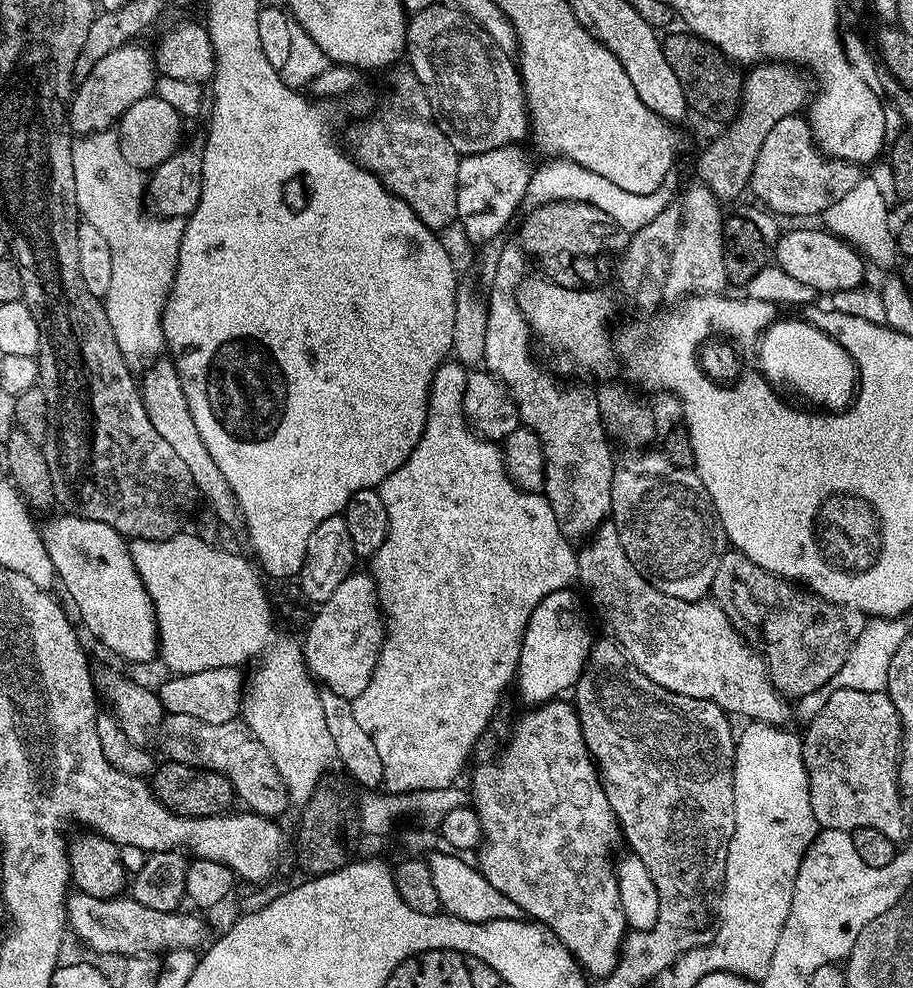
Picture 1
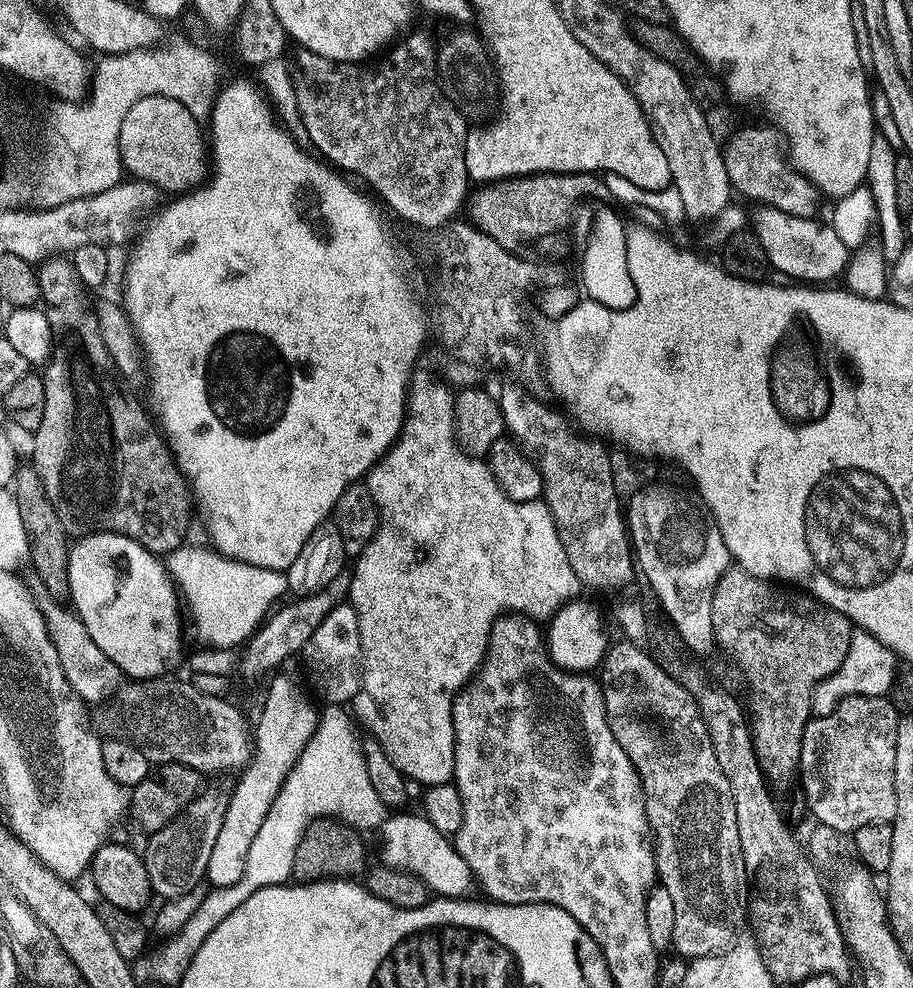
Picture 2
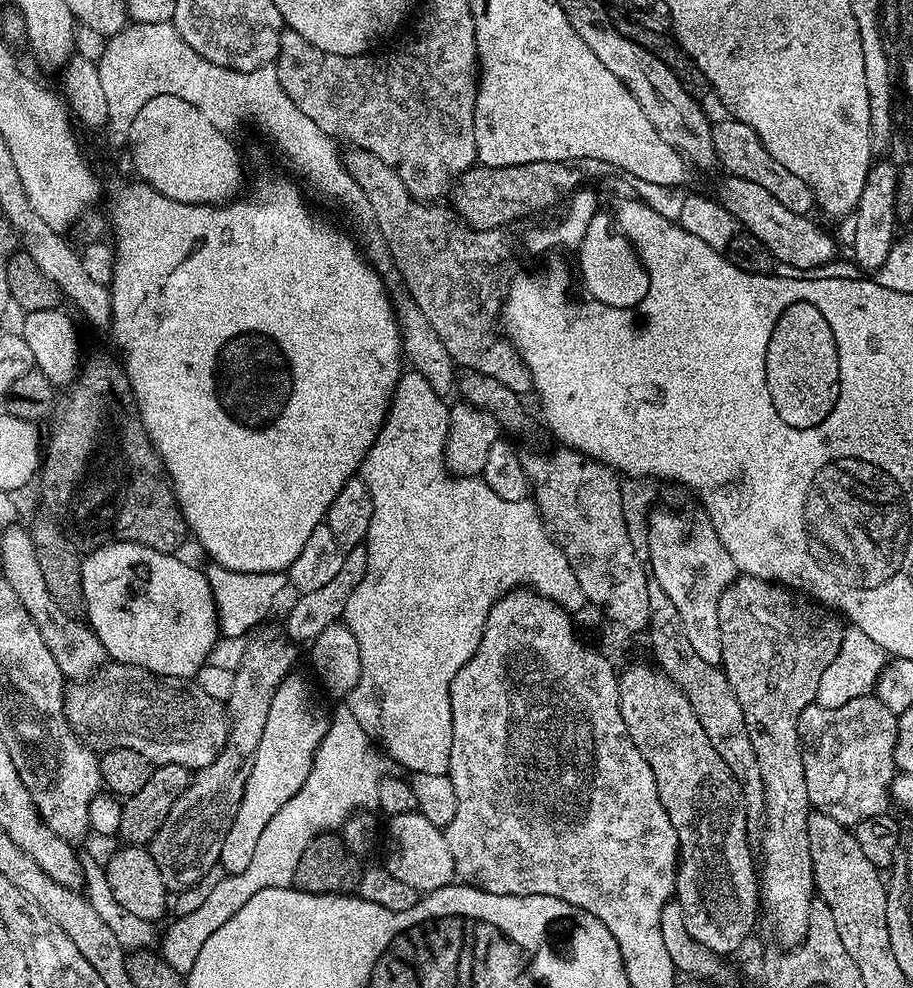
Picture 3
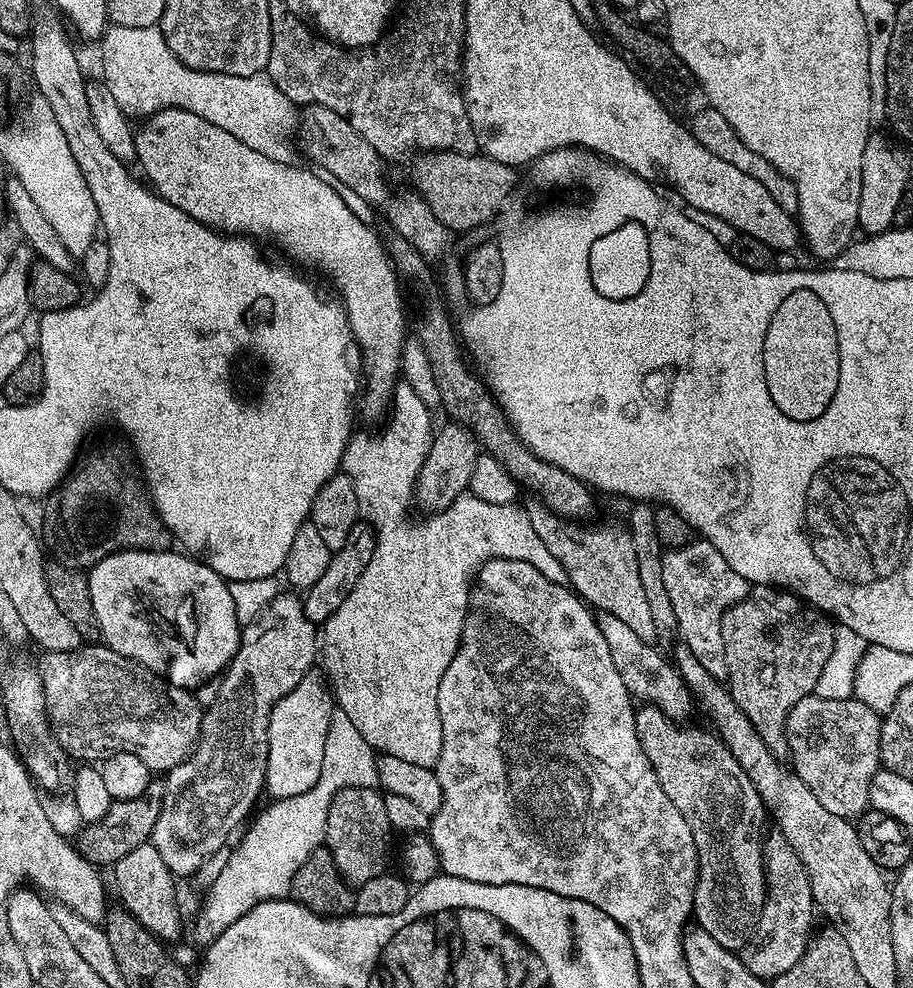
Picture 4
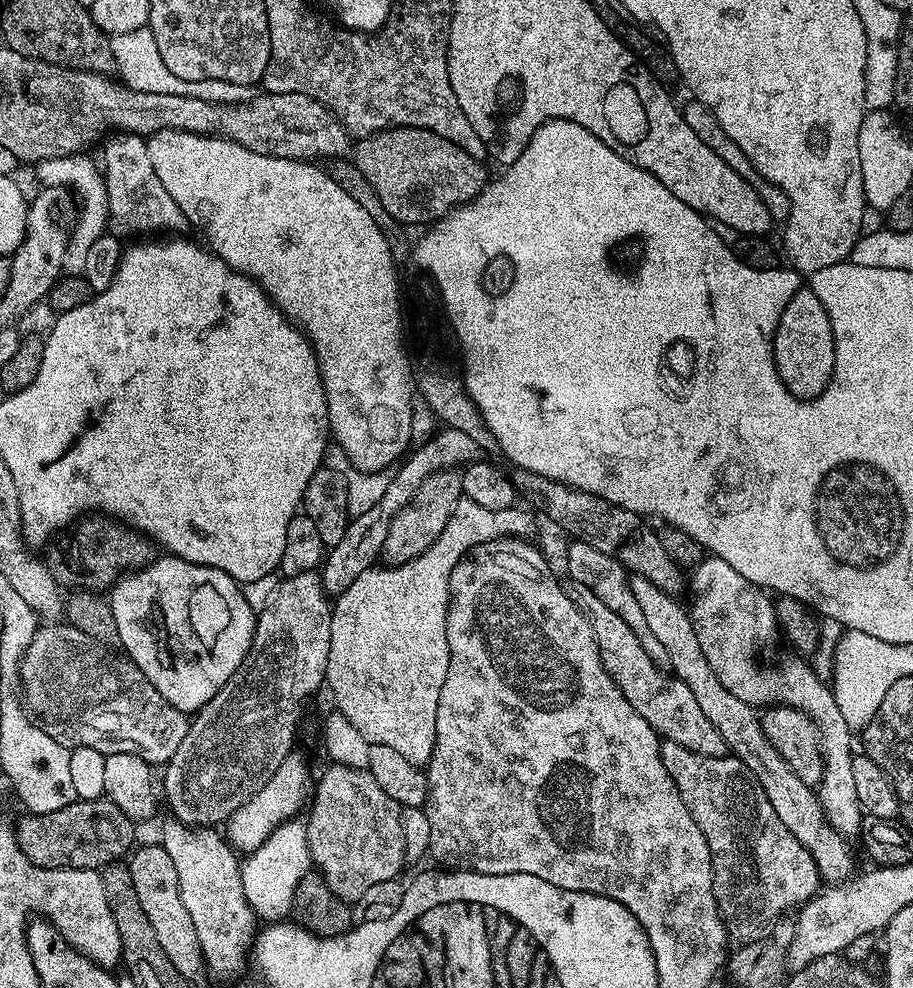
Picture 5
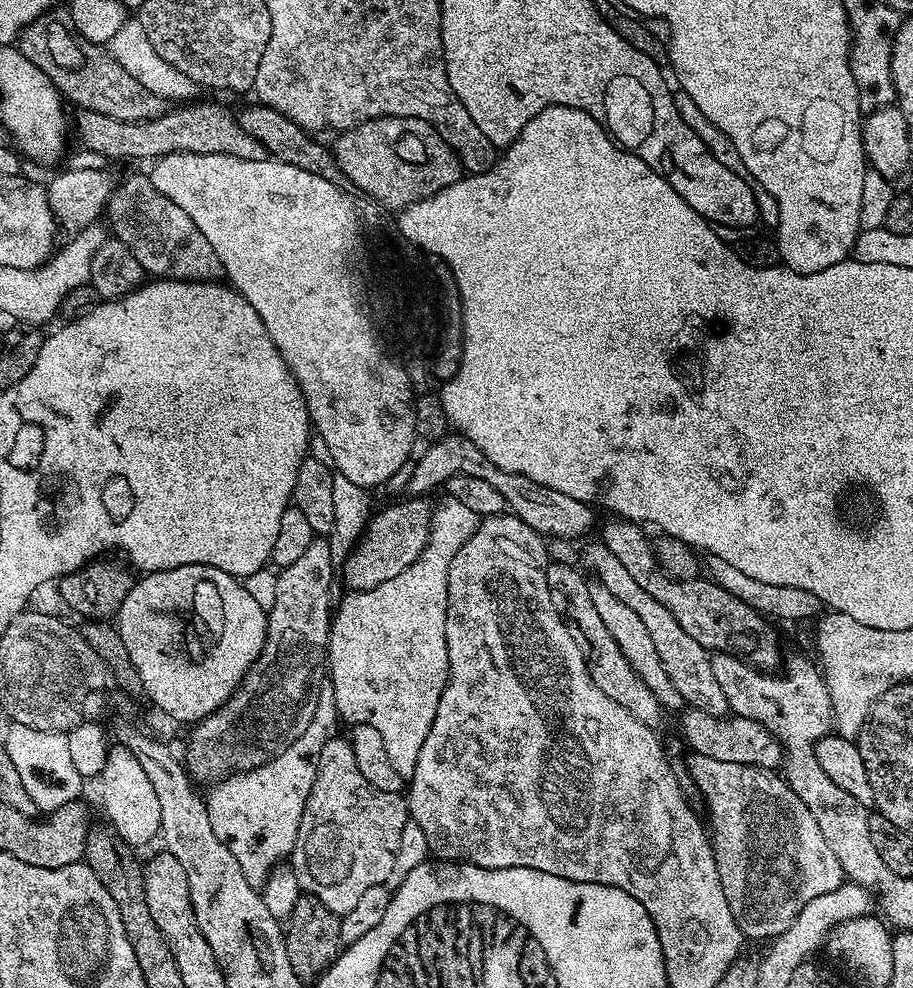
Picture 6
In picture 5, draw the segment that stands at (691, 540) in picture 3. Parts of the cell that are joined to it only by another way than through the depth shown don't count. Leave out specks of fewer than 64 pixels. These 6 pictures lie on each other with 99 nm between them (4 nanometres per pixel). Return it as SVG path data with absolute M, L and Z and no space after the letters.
M708 554L704 559L691 569L690 592L696 597L690 603L690 617L694 634L698 634L698 646L702 646L702 654L706 654L706 662L710 662L710 670L734 694L734 698L742 698L742 702L753 706L783 706L785 708L796 708L810 717L816 723L816 731L820 738L820 747L824 757L824 776L818 785L820 805L834 830L845 838L860 836L860 825L862 823L862 809L858 802L858 790L854 790L854 772L852 770L853 749L848 747L852 744L853 729L848 727L846 718L842 718L842 710L838 710L838 702L834 702L834 694L831 687L821 679L811 663L799 655L791 654L781 662L777 668L759 668L752 652L764 648L768 640L778 636L778 621L776 619L776 607L771 595L765 589L752 584L730 562L722 562L722 558Z

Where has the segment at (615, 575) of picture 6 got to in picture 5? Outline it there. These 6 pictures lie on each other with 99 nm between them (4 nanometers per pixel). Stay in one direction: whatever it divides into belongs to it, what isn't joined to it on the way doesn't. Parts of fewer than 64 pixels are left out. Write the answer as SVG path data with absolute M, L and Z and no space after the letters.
M632 576L634 598L638 598L638 606L642 606L642 615L650 625L650 631L658 637L658 642L666 646L668 662L676 679L690 686L690 694L694 694L694 702L698 702L702 714L710 718L710 722L722 734L727 751L741 760L752 773L761 790L766 794L770 806L774 806L774 814L794 834L794 838L814 858L820 871L821 881L843 882L853 875L852 848L849 841L826 818L820 805L820 797L798 774L785 762L774 746L766 738L764 726L757 709L751 704L742 702L742 698L734 698L722 682L710 670L710 662L706 662L706 654L702 654L702 646L698 646L698 634L694 634L690 612L679 603L677 597L666 594L641 576Z

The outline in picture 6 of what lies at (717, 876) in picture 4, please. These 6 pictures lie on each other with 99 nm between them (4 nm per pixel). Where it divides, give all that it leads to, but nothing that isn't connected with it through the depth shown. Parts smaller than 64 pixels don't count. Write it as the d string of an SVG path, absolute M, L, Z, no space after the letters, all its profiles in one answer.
M693 755L692 761L688 764L688 772L692 775L694 783L700 787L700 792L704 795L704 804L708 807L708 816L706 815L706 824L710 829L710 839L712 841L712 853L718 866L718 878L722 882L722 894L726 894L726 902L730 902L730 910L734 914L734 922L740 927L741 937L752 940L771 941L773 938L781 936L794 921L796 916L813 898L818 898L818 894L830 894L830 890L838 890L840 884L845 883L846 877L838 858L834 858L834 850L830 850L830 842L826 842L822 830L818 830L818 822L814 814L794 794L794 790L783 775L777 774L772 770L755 768L749 764L739 764L738 762L718 762L715 758L706 758L705 756Z

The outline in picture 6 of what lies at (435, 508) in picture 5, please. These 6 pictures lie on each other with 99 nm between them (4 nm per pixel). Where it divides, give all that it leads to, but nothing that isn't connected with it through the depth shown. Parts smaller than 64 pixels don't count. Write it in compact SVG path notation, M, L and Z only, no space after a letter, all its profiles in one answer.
M407 498L401 504L390 504L373 515L368 522L367 528L364 529L363 536L360 537L359 543L351 554L348 560L342 567L342 574L344 574L344 584L348 590L352 592L369 592L371 588L382 586L386 582L390 582L394 578L398 578L398 574L402 574L402 570L416 561L422 554L422 550L428 541L430 534L430 526L432 525L432 513L434 511L433 501L428 501L428 498Z

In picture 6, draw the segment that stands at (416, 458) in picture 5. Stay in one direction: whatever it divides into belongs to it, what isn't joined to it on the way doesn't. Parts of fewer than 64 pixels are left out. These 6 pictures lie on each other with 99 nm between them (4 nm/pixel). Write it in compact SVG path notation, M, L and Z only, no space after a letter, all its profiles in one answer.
M447 434L437 441L433 441L429 448L415 464L408 480L411 495L424 496L436 486L445 485L450 478L464 476L485 479L502 494L507 511L517 516L526 526L533 528L545 538L557 536L560 540L576 540L584 536L596 524L596 516L591 507L580 500L570 498L570 494L561 494L558 490L550 490L538 482L525 476L515 476L500 466L494 466L482 450L478 450L469 439L459 434Z

